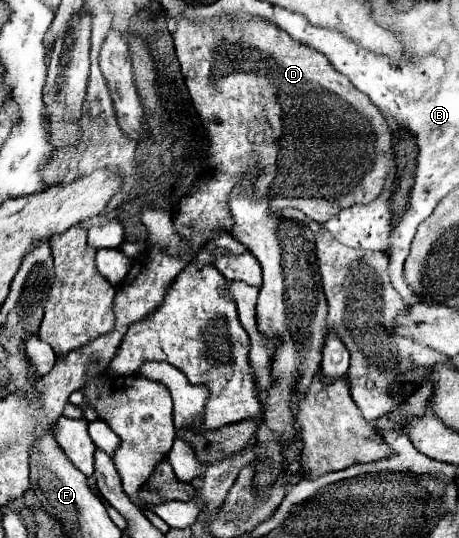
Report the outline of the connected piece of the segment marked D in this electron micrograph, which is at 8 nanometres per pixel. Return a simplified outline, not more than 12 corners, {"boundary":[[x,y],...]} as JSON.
{"boundary":[[178,17],[212,175],[174,227],[232,231],[248,163],[272,213],[380,195],[388,123],[262,19]]}

